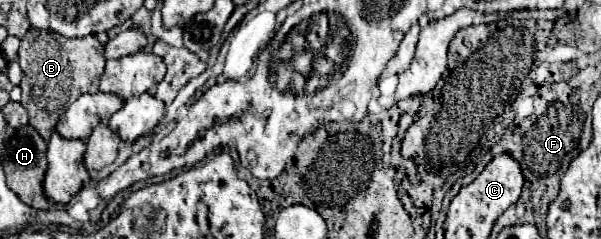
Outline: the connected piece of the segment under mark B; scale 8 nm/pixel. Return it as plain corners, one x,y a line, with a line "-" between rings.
29,30
21,38
19,64
23,70
21,106
29,114
29,124
49,140
59,116
69,108
69,104
85,92
97,92
105,58
103,46
95,36
63,38
51,30

